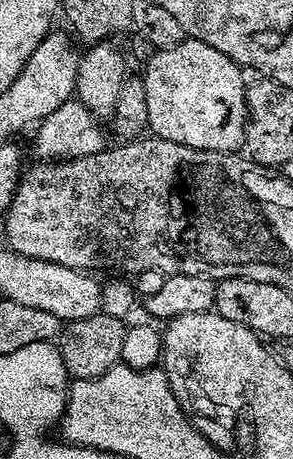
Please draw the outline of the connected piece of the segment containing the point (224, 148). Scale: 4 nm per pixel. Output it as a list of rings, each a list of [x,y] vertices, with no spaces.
[[[193,39],[181,41],[176,47],[159,49],[144,65],[144,95],[148,99],[149,132],[172,143],[193,149],[237,153],[246,144],[246,91],[242,67],[216,48]]]

